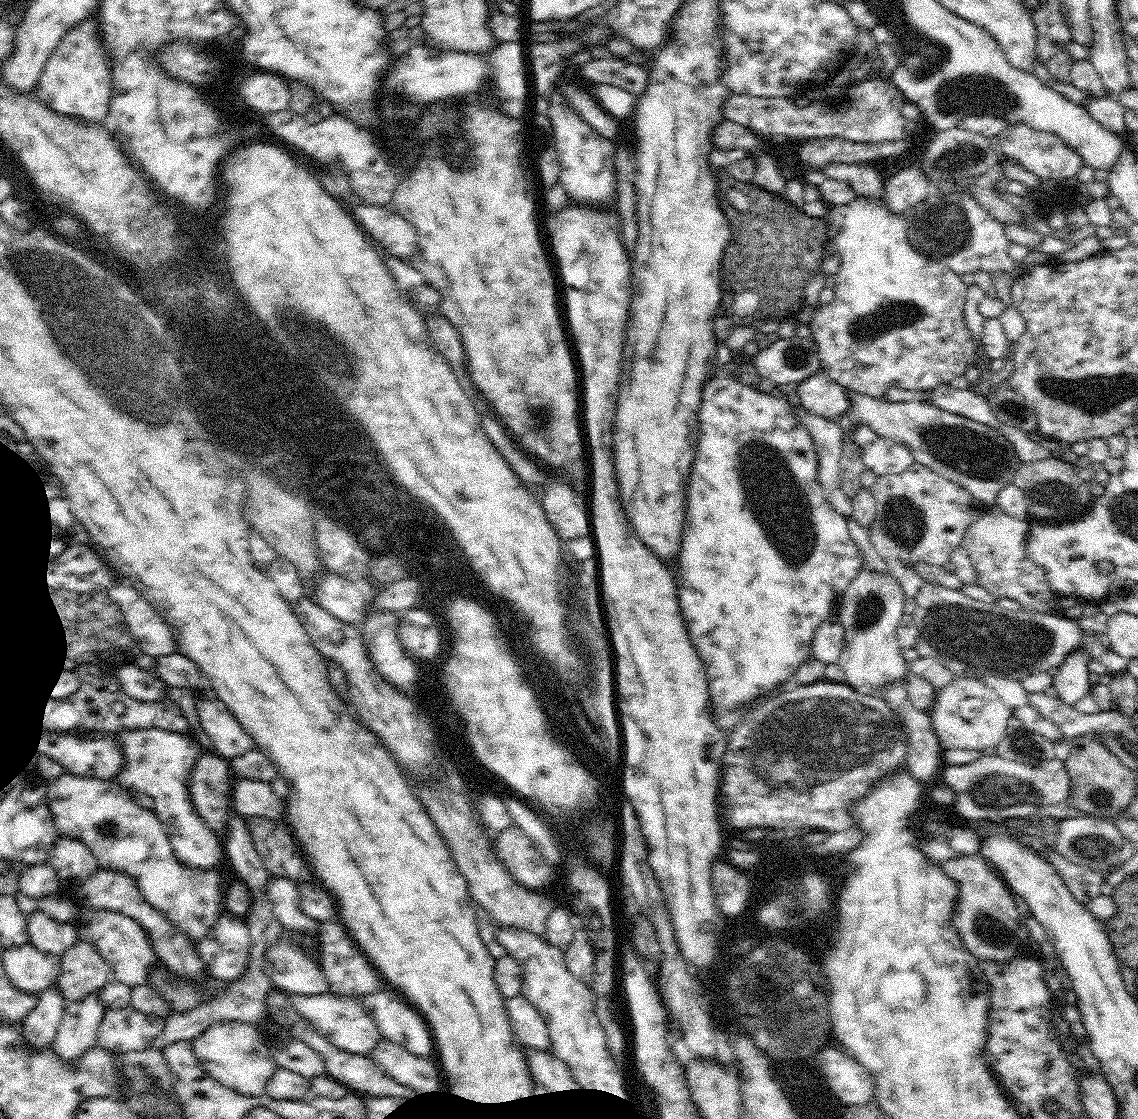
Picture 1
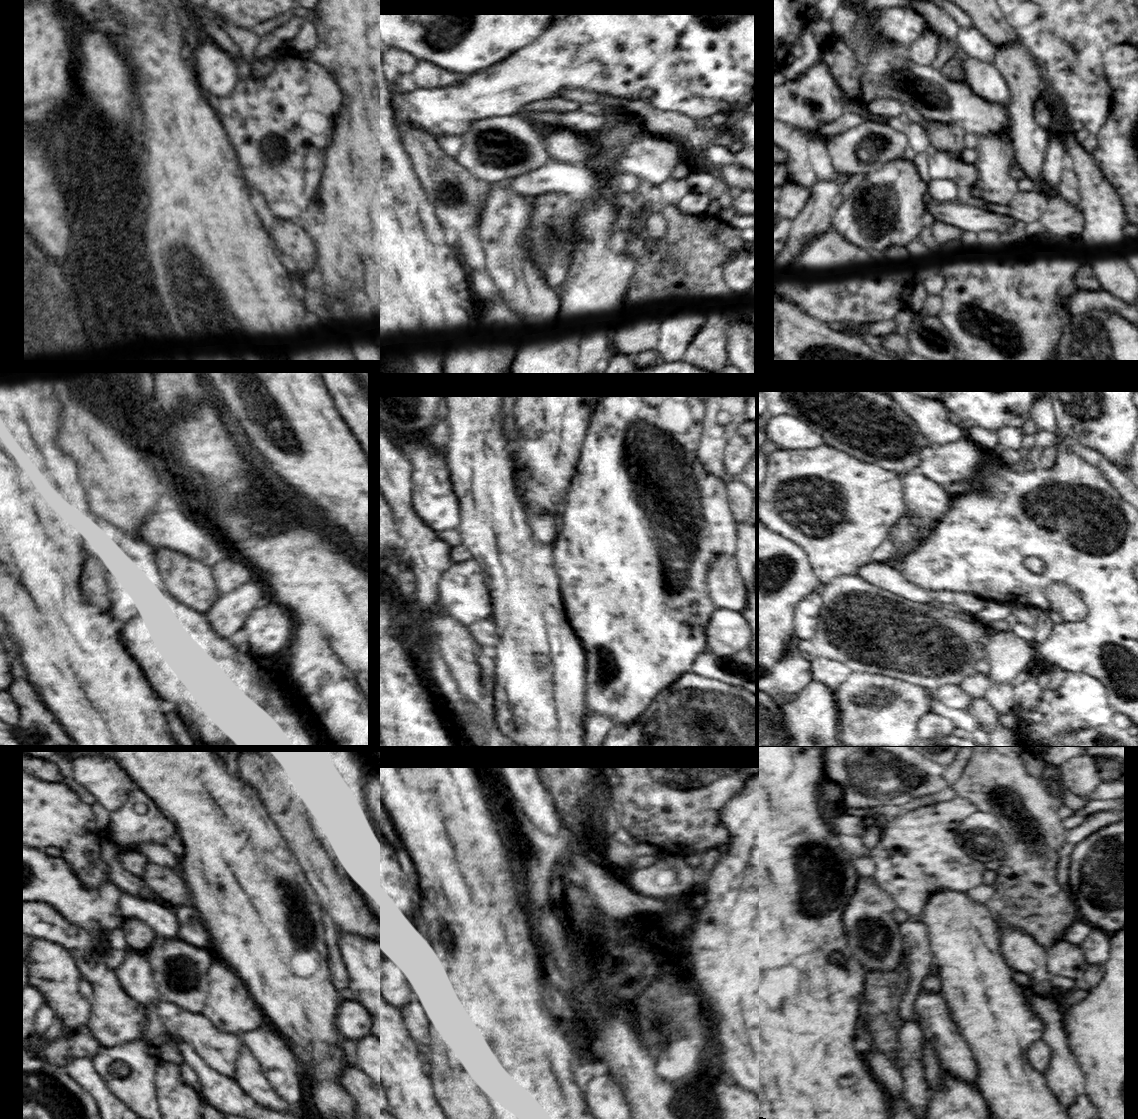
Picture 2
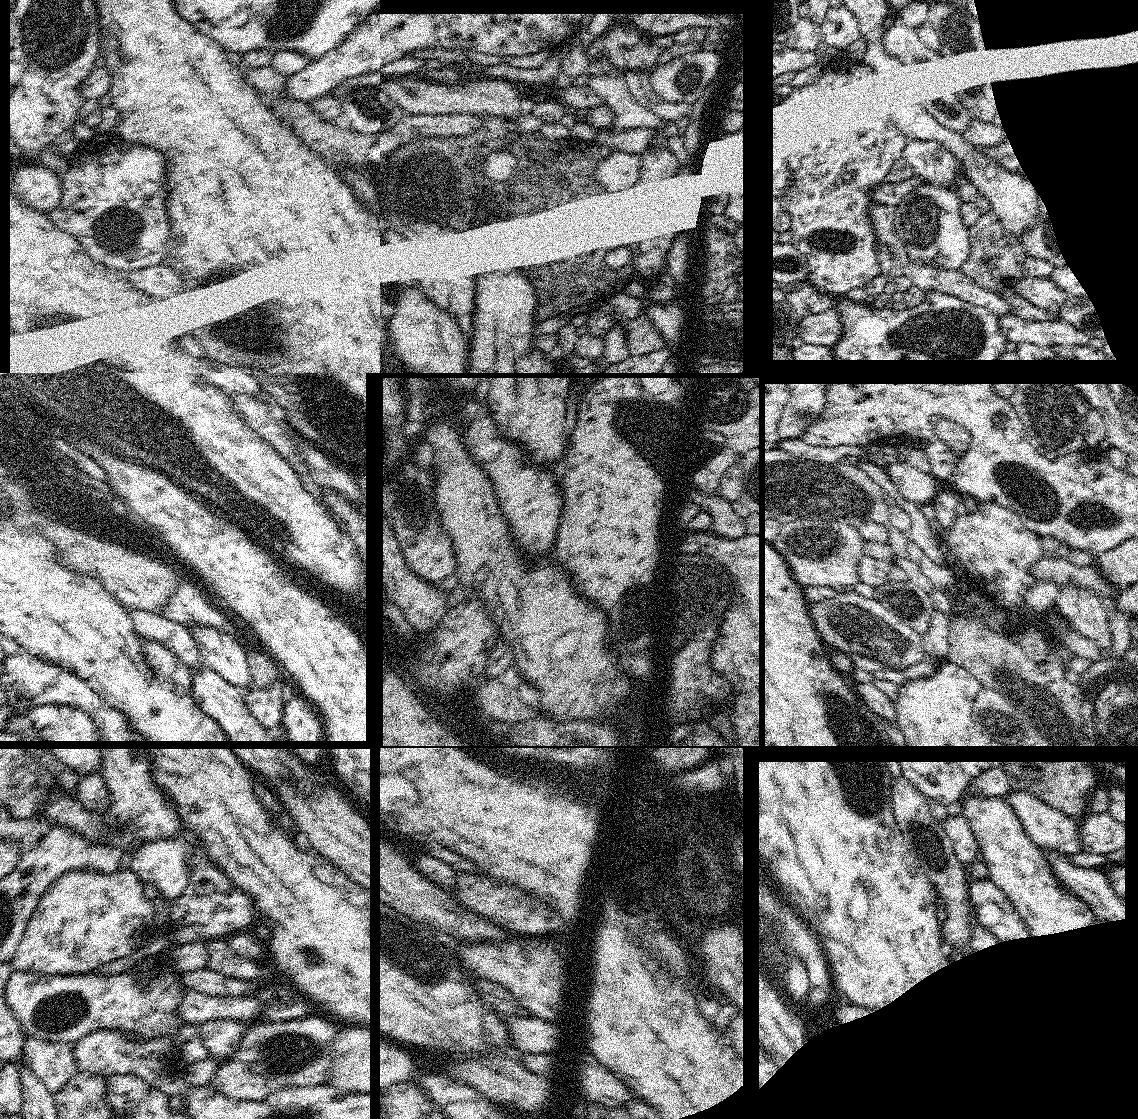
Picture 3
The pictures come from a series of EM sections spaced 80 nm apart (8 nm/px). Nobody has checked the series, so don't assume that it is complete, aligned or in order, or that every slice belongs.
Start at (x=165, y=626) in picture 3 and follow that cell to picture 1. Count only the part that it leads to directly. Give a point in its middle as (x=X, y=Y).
(x=282, y=570)

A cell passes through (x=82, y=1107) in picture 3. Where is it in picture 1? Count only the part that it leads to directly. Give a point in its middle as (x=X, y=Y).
(x=83, y=970)

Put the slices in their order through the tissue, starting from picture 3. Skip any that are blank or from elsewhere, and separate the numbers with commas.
3, 2, 1

